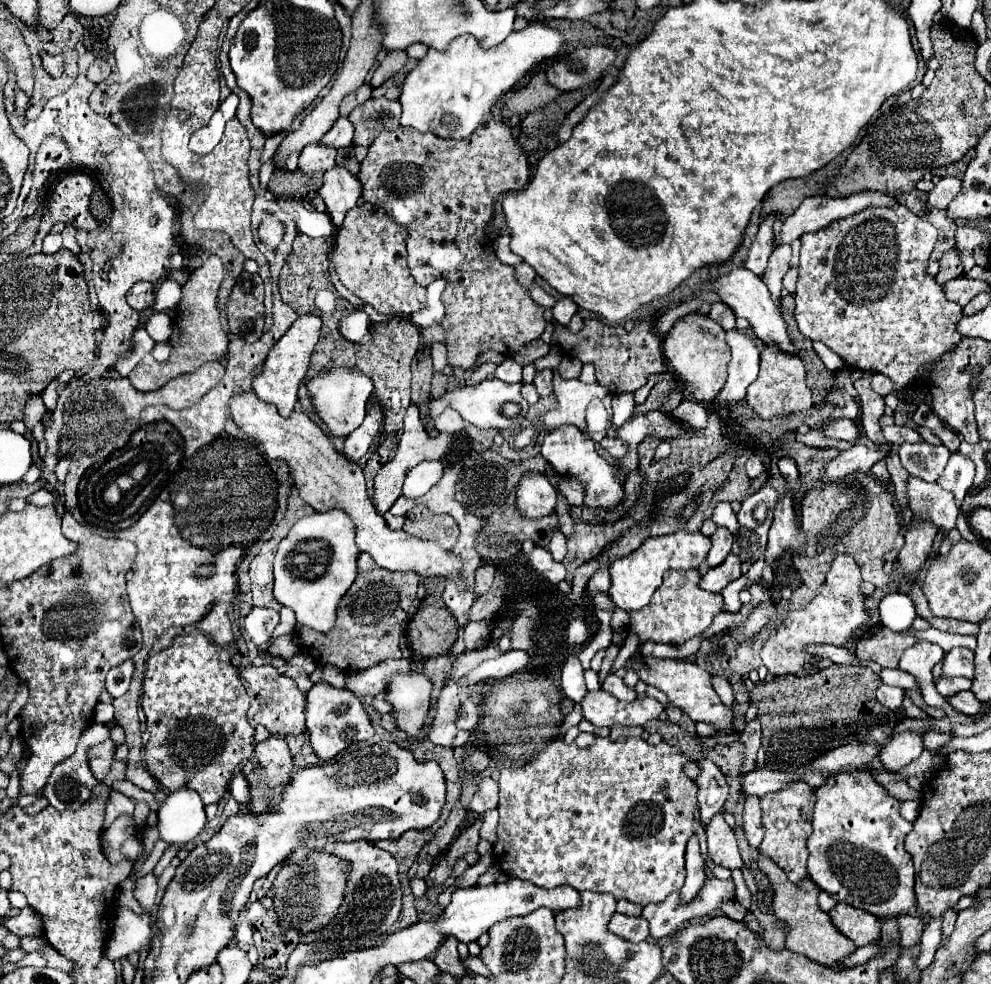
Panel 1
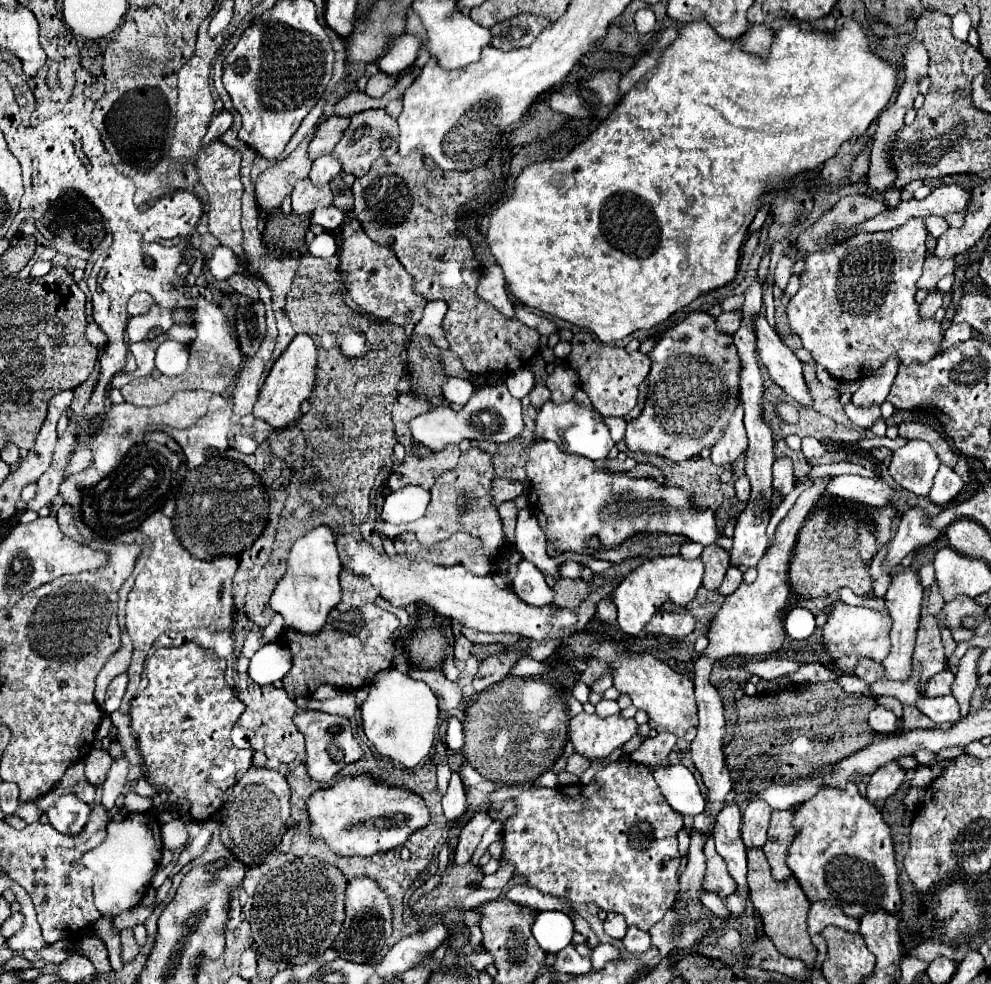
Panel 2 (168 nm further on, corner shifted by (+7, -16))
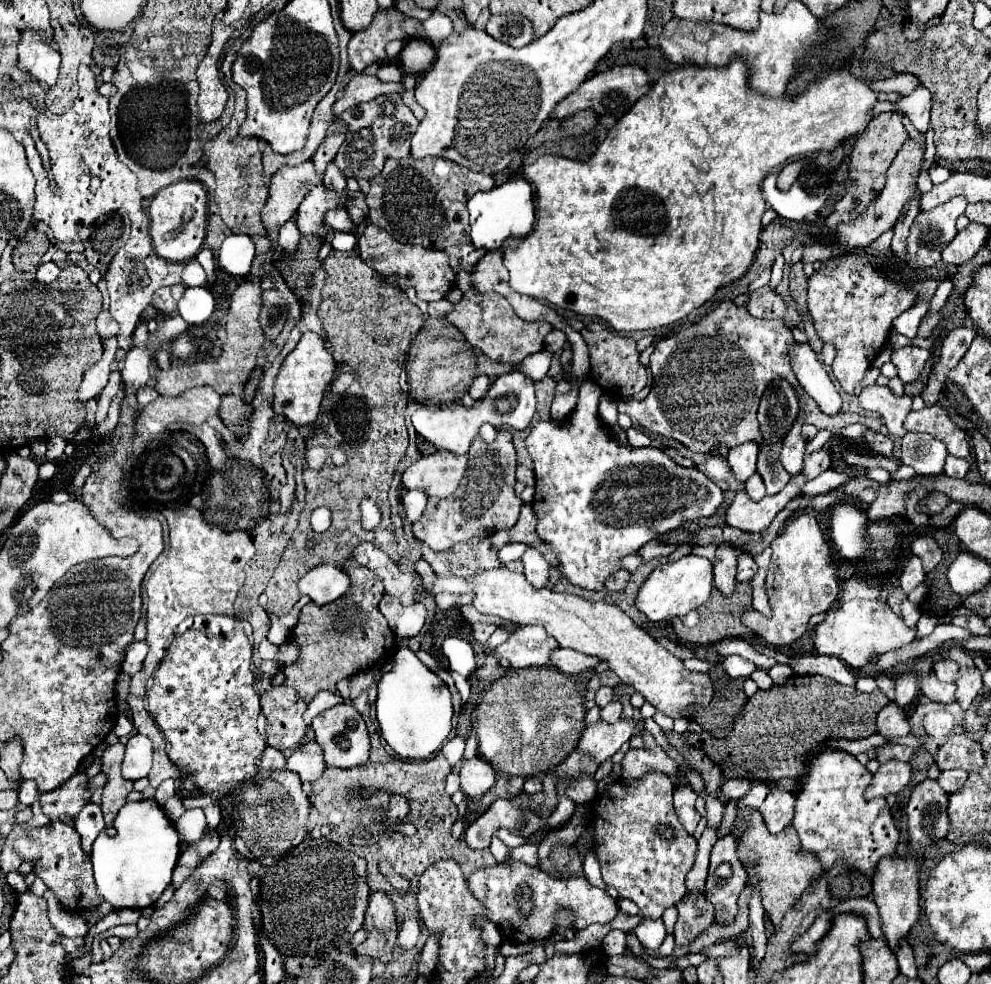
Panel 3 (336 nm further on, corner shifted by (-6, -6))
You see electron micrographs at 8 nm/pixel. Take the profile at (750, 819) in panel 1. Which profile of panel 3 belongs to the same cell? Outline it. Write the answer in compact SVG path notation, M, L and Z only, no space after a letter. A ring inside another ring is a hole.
M769 790L765 802L761 804L759 812L769 828L771 834L781 832L785 826L791 824L793 820L793 806L795 806L795 796L787 790Z

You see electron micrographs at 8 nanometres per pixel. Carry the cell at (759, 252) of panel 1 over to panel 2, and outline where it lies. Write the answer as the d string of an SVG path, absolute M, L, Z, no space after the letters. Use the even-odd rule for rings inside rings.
M756 280L748 290L746 290L746 300L742 306L742 326L740 330L734 334L734 344L740 352L742 358L742 374L740 374L740 398L742 398L742 406L744 406L744 424L746 424L746 432L748 432L748 452L746 452L746 462L744 462L744 472L750 480L752 492L750 492L750 500L746 504L746 510L738 516L738 524L734 530L734 548L730 552L732 562L734 564L744 564L744 566L756 566L758 560L762 558L762 554L768 548L768 536L766 536L766 526L770 520L770 500L772 500L772 464L776 460L774 456L774 432L770 428L770 424L766 424L764 416L762 416L762 396L764 396L764 378L762 372L758 368L758 358L756 358L756 332L754 332L754 324L752 320L762 312L762 284Z

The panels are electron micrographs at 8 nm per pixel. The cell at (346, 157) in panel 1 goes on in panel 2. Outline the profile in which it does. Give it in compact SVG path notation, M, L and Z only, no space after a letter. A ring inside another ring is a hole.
M336 176L336 180L332 180L330 188L334 192L334 206L340 208L340 210L344 210L344 212L352 212L352 208L354 208L352 190L344 184L342 176Z

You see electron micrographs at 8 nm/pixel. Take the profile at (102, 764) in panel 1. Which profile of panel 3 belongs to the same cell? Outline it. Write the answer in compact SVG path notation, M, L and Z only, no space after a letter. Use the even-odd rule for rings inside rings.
M77 772L69 782L59 786L57 790L41 794L41 808L49 816L49 820L61 820L63 814L75 818L79 810L91 802L89 776L85 772Z

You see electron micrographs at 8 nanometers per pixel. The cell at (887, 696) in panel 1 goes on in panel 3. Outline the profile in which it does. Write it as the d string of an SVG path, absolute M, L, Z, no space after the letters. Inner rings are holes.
M889 702L879 714L877 714L877 732L883 734L885 738L897 738L897 736L907 736L911 730L907 712L901 710L895 702Z

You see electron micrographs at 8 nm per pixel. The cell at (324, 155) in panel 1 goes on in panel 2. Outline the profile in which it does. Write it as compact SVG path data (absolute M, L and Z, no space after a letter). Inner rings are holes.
M300 180L292 192L292 212L296 216L306 216L320 206L330 206L332 200L330 188L316 188L310 180Z

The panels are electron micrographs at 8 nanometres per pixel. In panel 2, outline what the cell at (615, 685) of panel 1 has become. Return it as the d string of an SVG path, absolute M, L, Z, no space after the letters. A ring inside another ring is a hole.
M600 700L596 704L596 714L600 718L608 718L608 716L618 714L618 712L620 712L620 708L618 708L618 702L614 702L614 700Z

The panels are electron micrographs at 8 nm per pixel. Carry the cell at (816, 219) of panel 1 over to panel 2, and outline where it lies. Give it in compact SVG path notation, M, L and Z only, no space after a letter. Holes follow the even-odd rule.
M950 184L950 186L940 186L934 188L924 200L908 200L902 202L896 210L886 210L884 214L866 220L860 224L860 232L878 232L878 230L892 230L902 224L906 224L910 218L920 218L920 216L948 216L952 212L966 214L970 210L970 190Z

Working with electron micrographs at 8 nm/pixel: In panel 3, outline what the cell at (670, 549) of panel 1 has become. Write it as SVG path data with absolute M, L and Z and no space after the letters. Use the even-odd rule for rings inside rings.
M689 554L683 556L681 560L657 566L639 588L635 606L639 608L639 612L647 616L649 622L663 622L675 616L683 616L689 610L695 610L701 604L705 604L711 594L711 588L713 588L713 564L703 556Z

